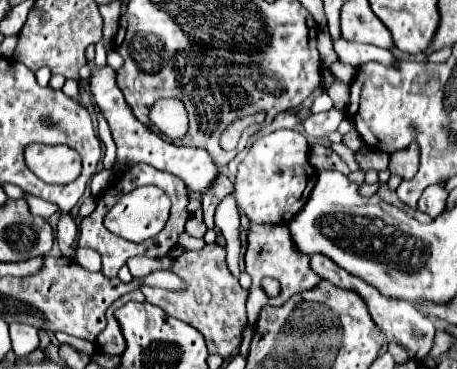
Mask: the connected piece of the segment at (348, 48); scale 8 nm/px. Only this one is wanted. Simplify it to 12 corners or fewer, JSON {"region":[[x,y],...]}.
{"region":[[333,39],[341,61],[395,63],[391,51],[357,41]]}

